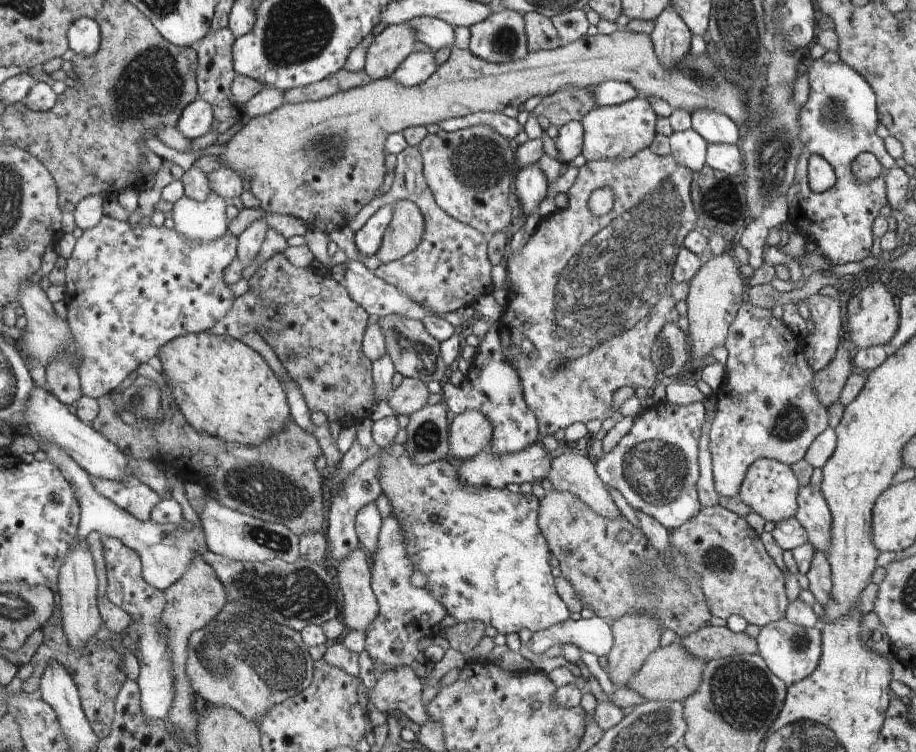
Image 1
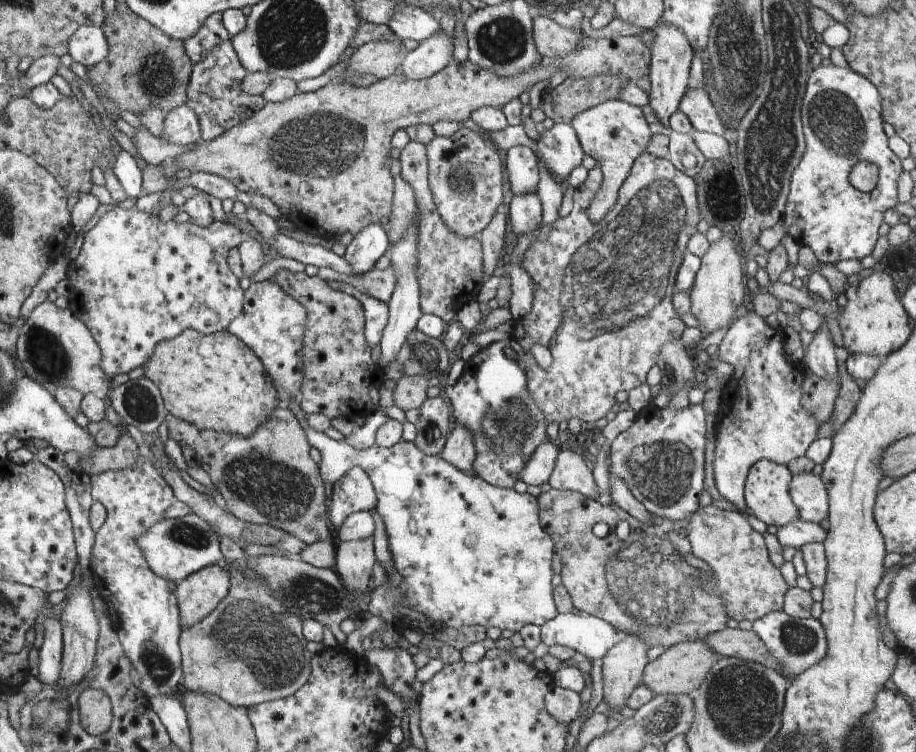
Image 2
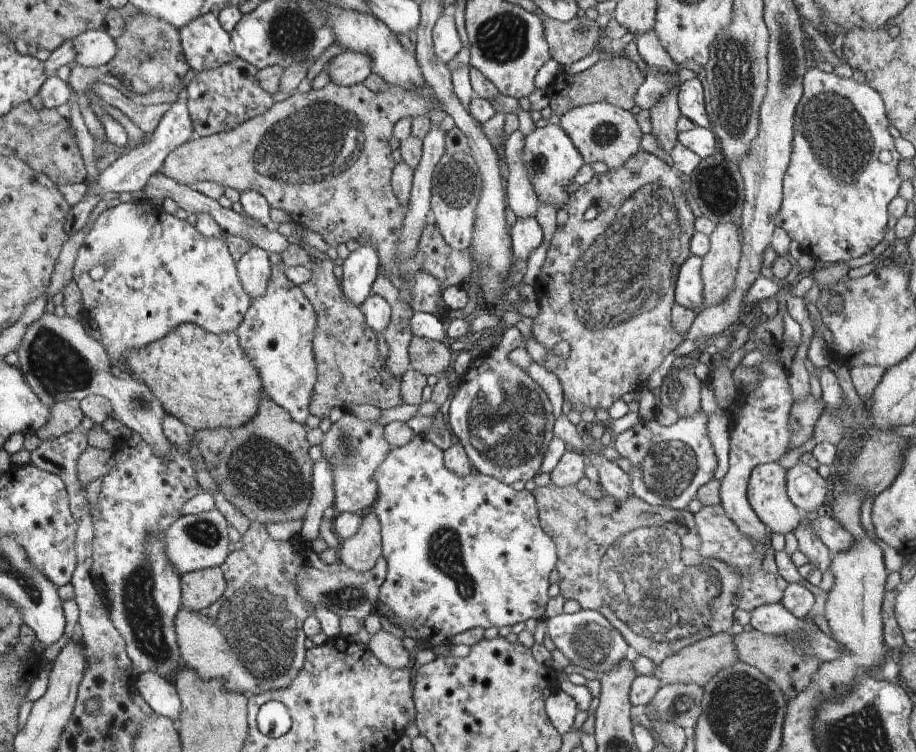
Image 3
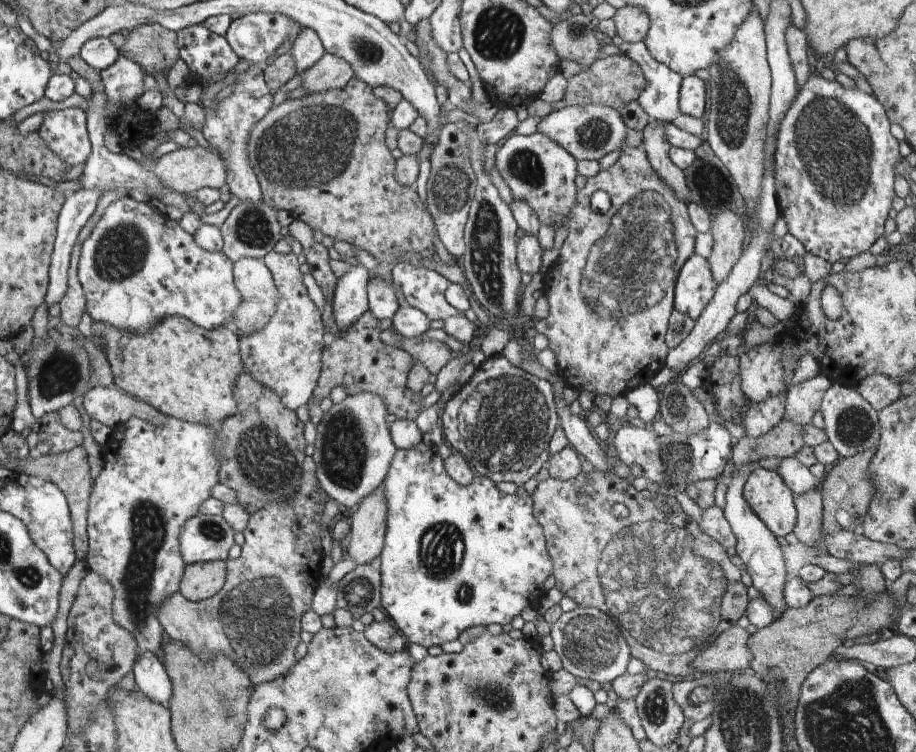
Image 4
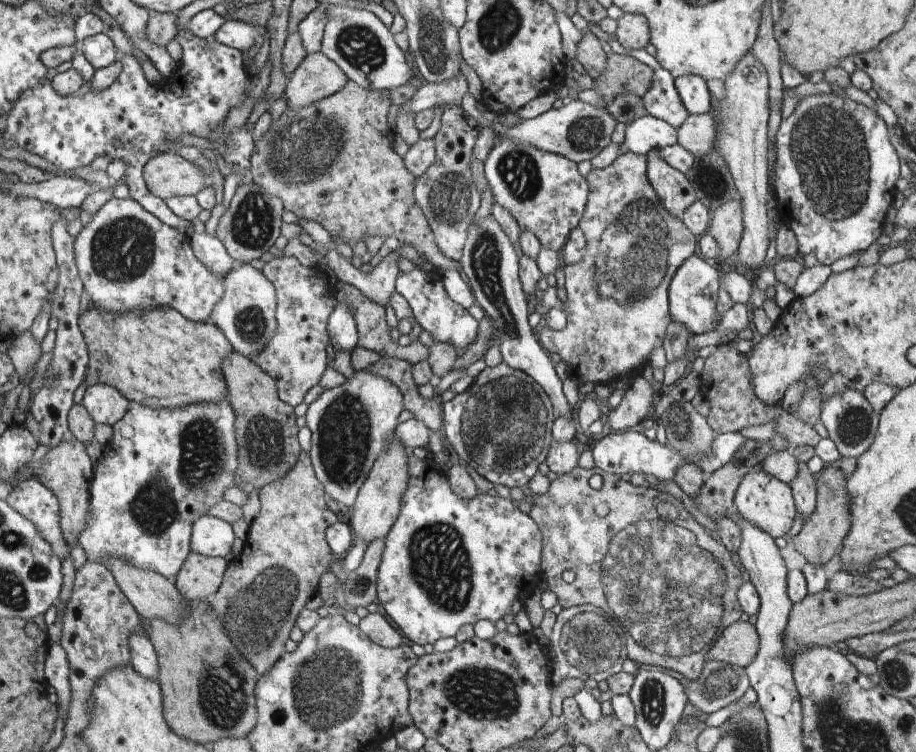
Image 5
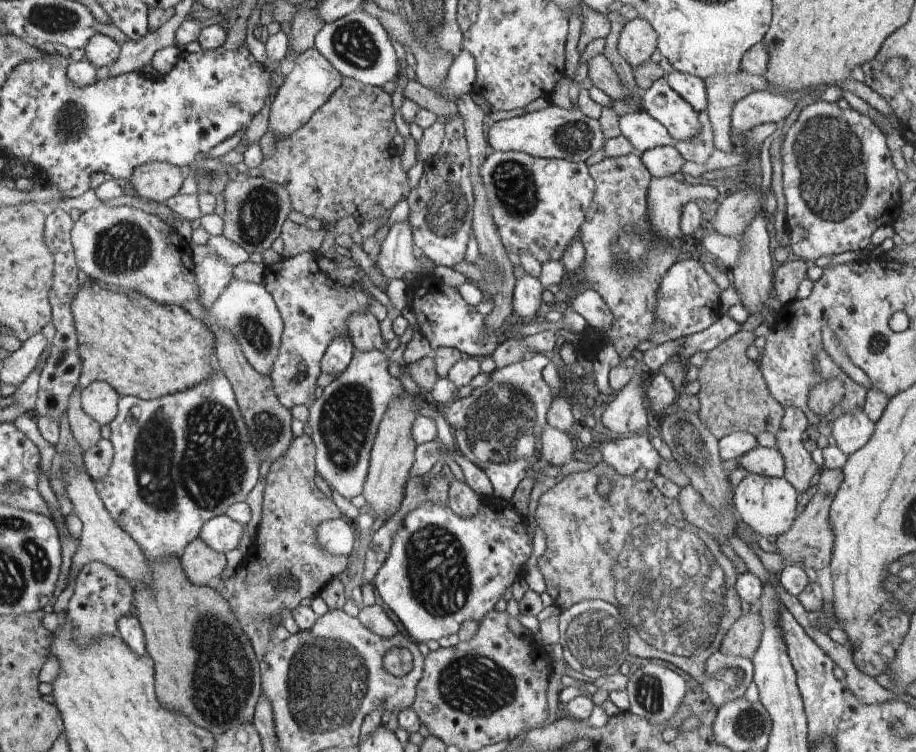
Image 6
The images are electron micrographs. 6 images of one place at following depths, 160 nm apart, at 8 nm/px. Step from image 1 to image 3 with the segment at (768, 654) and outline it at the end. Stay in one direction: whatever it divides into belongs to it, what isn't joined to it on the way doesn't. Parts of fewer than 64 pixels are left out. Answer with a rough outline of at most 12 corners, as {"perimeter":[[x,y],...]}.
{"perimeter":[[780,603],[751,610],[754,629],[790,635],[822,662],[843,646]]}

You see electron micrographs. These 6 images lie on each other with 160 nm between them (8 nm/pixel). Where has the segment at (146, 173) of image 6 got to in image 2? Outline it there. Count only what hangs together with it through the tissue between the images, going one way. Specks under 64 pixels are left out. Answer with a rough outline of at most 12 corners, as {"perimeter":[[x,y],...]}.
{"perimeter":[[636,35],[552,72],[452,59],[428,78],[327,83],[172,158],[338,238],[392,217],[390,140],[465,123],[562,68],[649,74]]}

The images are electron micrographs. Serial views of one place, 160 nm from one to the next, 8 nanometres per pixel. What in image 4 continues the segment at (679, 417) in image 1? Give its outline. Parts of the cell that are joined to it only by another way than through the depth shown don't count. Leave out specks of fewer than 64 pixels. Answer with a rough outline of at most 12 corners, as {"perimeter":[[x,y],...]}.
{"perimeter":[[713,419],[691,436],[625,422],[611,438],[618,460],[641,466],[667,497],[715,479],[730,433]]}

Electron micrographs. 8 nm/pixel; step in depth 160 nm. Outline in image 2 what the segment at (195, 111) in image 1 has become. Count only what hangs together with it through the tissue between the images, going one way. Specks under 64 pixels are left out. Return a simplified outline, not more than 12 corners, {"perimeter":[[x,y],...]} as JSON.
{"perimeter":[[187,104],[165,115],[161,140],[180,146],[202,141]]}

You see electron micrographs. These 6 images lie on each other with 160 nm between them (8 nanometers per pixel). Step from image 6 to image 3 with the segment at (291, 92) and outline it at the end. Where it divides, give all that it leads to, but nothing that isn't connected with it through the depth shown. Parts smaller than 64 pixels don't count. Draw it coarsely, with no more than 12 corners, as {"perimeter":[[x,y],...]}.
{"perimeter":[[345,50],[324,68],[336,85],[363,83],[369,55]]}

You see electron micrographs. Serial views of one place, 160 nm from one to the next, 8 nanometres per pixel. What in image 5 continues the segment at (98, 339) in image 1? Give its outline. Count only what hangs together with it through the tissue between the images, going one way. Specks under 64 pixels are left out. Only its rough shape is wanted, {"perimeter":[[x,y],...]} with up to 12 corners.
{"perimeter":[[112,197],[74,239],[108,313],[169,306],[223,296],[186,234]]}

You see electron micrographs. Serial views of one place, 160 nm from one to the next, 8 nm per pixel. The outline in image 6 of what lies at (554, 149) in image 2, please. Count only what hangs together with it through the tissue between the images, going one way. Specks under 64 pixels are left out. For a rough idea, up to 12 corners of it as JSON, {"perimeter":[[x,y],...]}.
{"perimeter":[[482,163],[506,251],[562,260],[596,197],[585,163]]}

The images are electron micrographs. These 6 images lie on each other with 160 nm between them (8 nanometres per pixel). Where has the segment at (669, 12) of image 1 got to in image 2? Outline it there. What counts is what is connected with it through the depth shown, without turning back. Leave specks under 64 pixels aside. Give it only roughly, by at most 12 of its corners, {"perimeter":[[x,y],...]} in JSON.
{"perimeter":[[678,27],[654,30],[649,104],[668,128],[691,87],[694,52]]}

